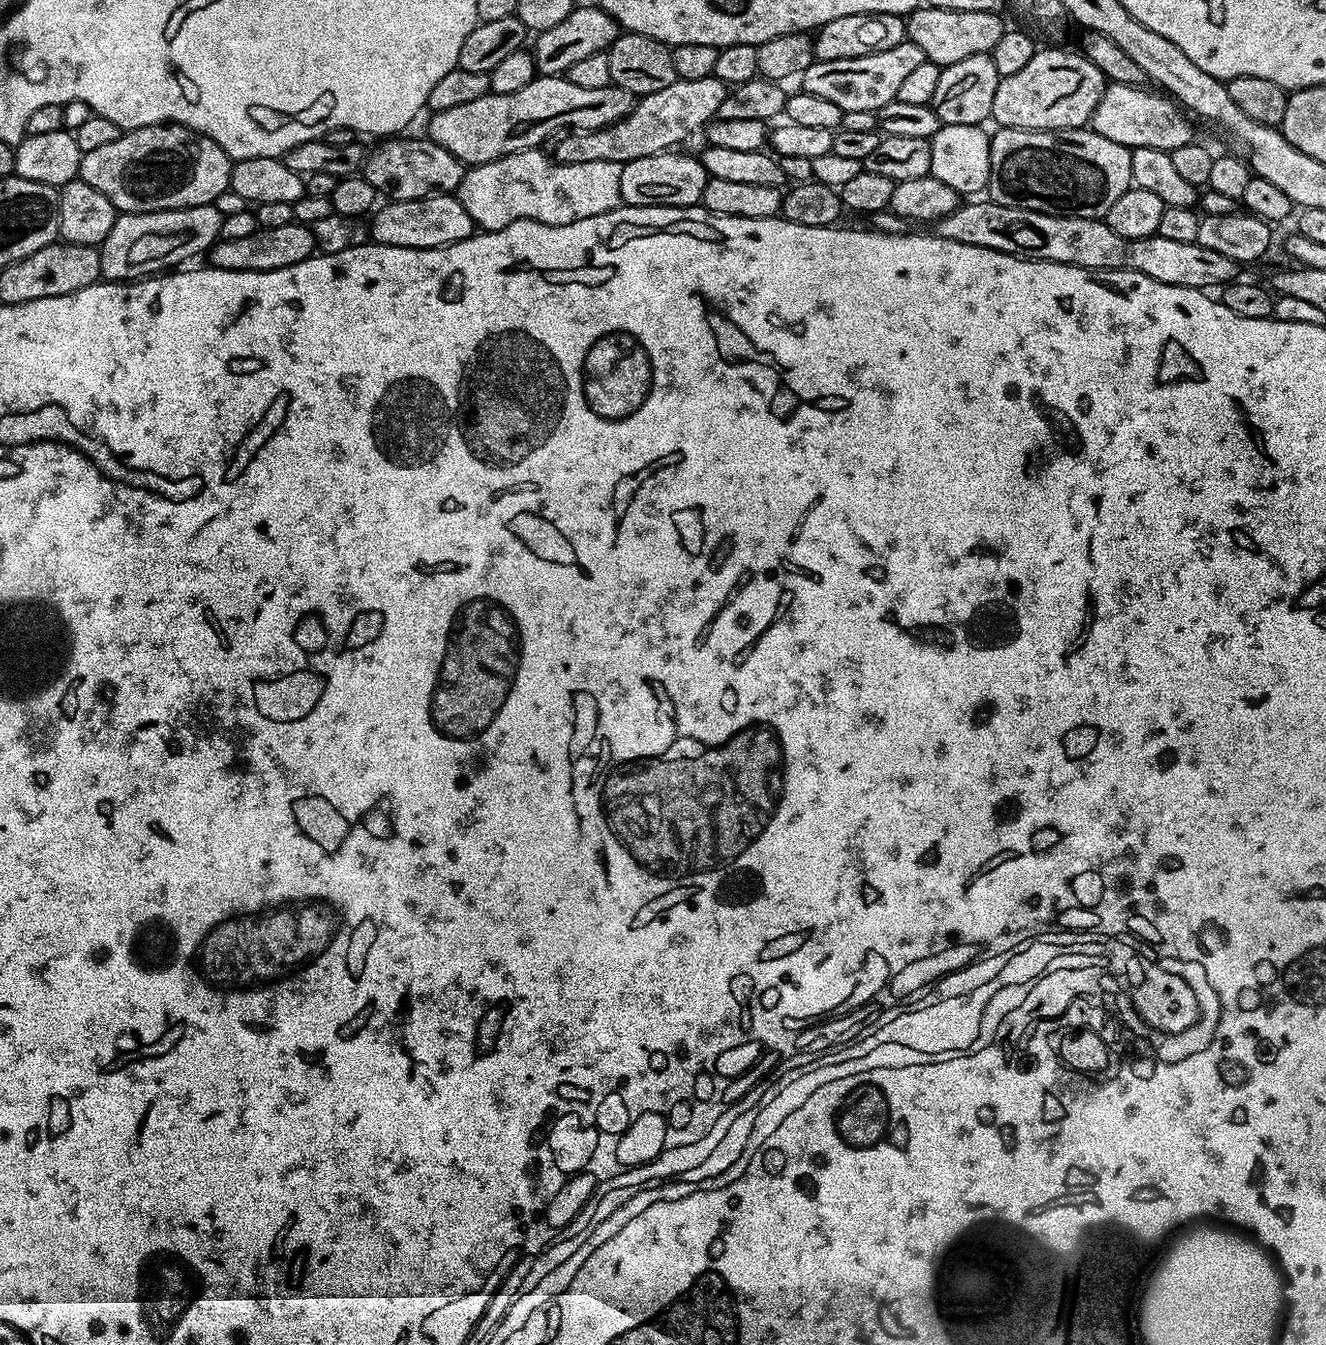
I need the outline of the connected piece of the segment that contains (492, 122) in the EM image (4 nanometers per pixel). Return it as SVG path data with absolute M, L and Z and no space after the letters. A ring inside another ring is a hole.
M537 75L522 90L514 94L498 94L489 91L488 95L466 102L463 106L450 106L450 110L431 113L427 139L433 140L442 150L450 150L465 166L475 166L494 162L515 152L536 150L551 132L579 126L581 129L604 128L621 120L634 103L632 93L609 86L602 90L589 90L574 86L563 75Z

